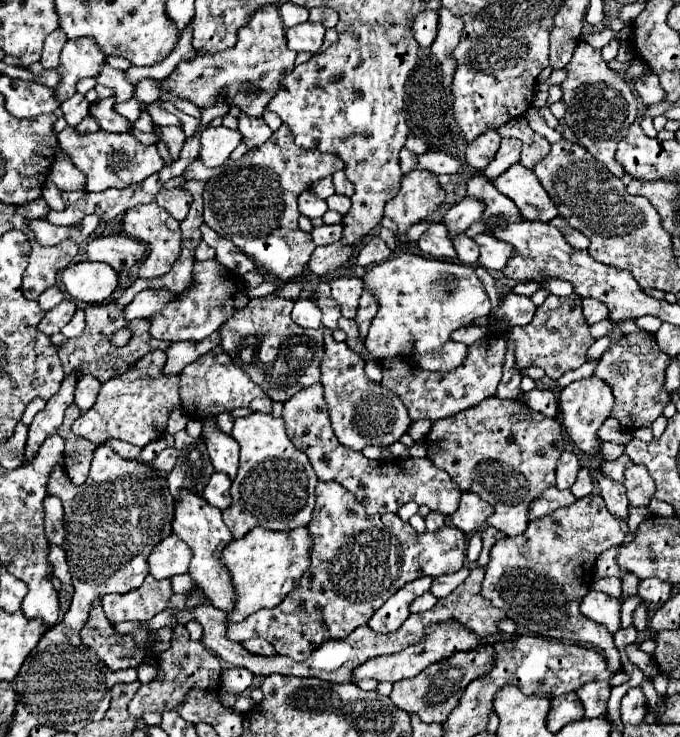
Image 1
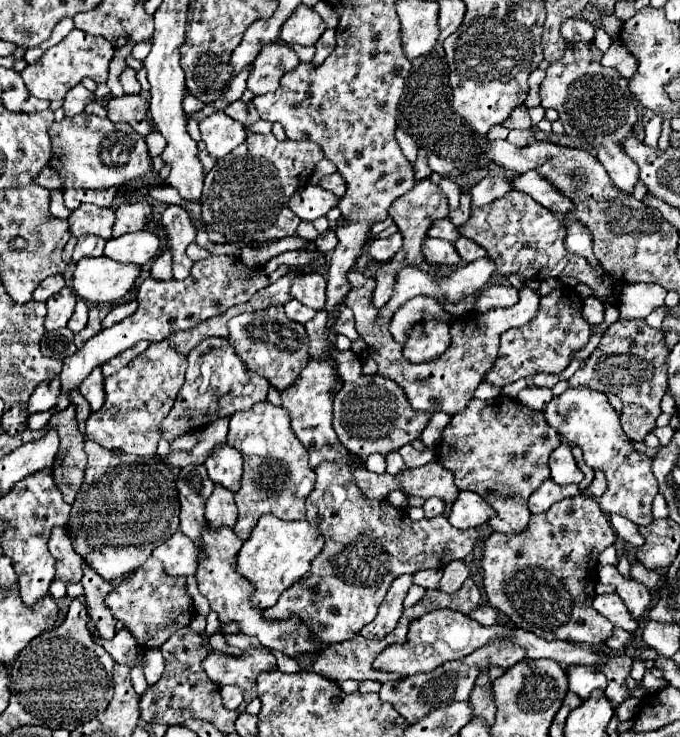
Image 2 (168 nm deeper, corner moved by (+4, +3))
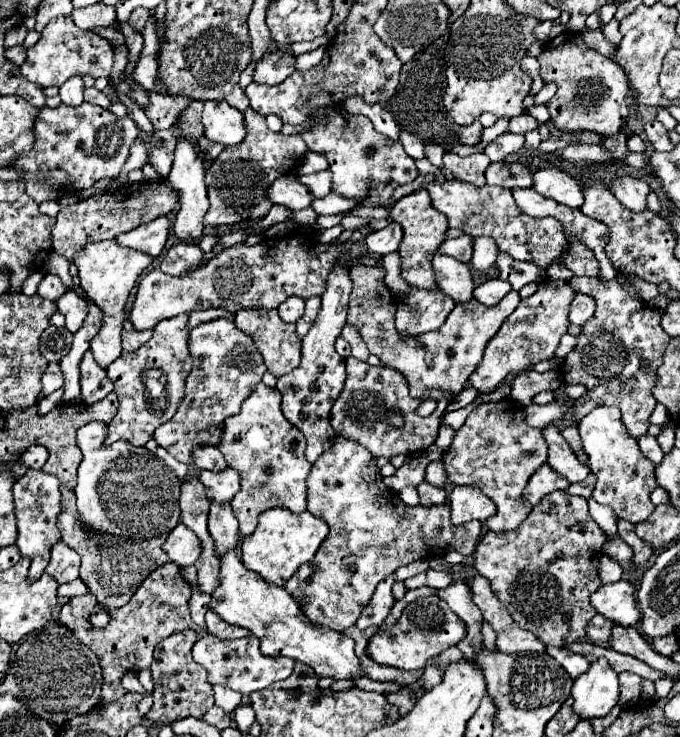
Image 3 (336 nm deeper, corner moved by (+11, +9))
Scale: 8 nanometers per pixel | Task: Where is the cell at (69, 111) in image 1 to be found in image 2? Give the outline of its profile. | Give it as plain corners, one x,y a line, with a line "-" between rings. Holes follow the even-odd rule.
75,85
67,91
65,95
65,103
63,103
63,109
65,109
65,115
67,117
73,117
77,113
81,113
85,109
87,103
95,101
95,93
87,91
83,85

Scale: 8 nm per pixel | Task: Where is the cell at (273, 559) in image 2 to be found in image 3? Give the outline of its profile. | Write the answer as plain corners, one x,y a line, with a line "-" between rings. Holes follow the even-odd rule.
278,507
268,509
260,513
256,531
242,539
242,561
250,571
264,577
266,583
282,587
298,571
300,565
308,563
316,555
326,535
328,535
326,521
314,517
308,511
294,515
288,509

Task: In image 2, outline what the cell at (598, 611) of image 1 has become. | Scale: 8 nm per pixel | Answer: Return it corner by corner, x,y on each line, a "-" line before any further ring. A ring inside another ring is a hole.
611,593
611,595
597,595
593,599
593,607
605,615
613,625
629,631
629,633
635,633
637,627
639,627
639,621
633,619
633,615
629,613
627,605
623,603
623,599
617,595
617,593

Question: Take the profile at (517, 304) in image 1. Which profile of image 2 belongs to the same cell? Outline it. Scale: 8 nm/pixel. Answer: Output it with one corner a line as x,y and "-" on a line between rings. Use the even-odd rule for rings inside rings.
493,285
485,287
475,301
477,311
489,311
491,307
511,307
517,303
517,289
511,285

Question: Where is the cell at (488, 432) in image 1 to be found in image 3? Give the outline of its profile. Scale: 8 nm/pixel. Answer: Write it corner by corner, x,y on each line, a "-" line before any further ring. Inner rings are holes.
504,399
498,403
480,403
468,415
464,425
454,431
452,445
444,451
442,461
446,465
448,479
454,485
474,485
494,501
498,513
486,521
490,531
514,531
532,509
522,491
536,469
546,463
546,453
548,445
542,429
526,425
522,407
510,399

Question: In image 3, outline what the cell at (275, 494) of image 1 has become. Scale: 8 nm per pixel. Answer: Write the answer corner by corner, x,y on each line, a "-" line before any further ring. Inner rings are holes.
258,383
250,397
242,403
238,415
224,421
224,437
220,441
220,451
228,465
232,465
240,475
240,491
232,499
232,509
240,521
240,535
246,537
256,529
258,515
272,507
284,507
292,513
306,511
306,475
310,463
304,457
304,435
286,421
280,409
280,393
276,389

